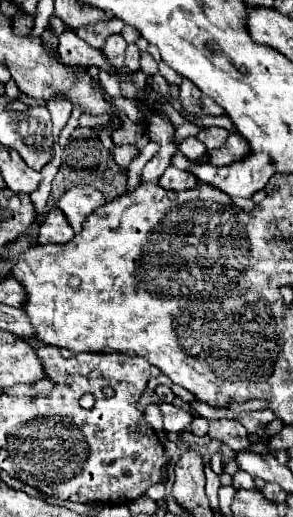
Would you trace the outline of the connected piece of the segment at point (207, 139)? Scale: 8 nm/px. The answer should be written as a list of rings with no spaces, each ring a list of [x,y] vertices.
[[[206,128],[206,130],[202,130],[200,134],[198,134],[198,138],[206,144],[206,148],[208,150],[216,150],[216,148],[220,148],[224,142],[226,142],[226,138],[230,136],[230,132],[228,130],[224,130],[224,128]]]

